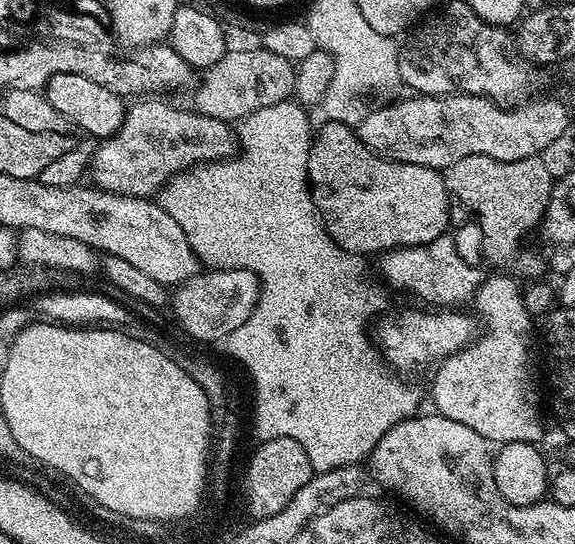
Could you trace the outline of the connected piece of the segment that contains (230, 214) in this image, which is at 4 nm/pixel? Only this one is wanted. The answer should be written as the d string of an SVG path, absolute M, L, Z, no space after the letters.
M293 99L272 103L272 107L260 107L260 111L243 117L237 126L236 141L240 148L236 155L220 161L199 163L182 173L177 173L162 186L156 200L160 207L164 207L164 211L168 211L168 215L172 215L172 219L176 219L176 223L180 223L180 231L184 231L192 251L198 256L199 262L203 266L217 266L219 269L240 268L244 271L252 271L253 275L258 277L261 285L261 297L259 297L255 309L248 316L247 322L242 327L237 327L224 340L224 347L250 372L250 377L254 380L252 403L258 409L258 415L254 419L252 429L259 433L262 441L271 441L281 437L296 439L296 443L300 443L304 447L304 451L308 451L308 459L312 463L315 473L327 473L345 465L358 465L365 462L369 458L370 452L376 447L376 443L380 443L380 439L384 439L384 435L388 431L392 431L392 427L415 416L419 409L417 391L412 386L405 385L402 382L405 380L386 364L377 344L372 340L372 322L387 308L387 306L385 307L387 290L379 284L376 277L376 282L374 282L374 277L370 274L369 267L366 266L367 258L363 254L349 253L330 238L326 222L322 220L322 214L314 205L310 176L306 170L312 144L310 117L306 113L309 112Z

